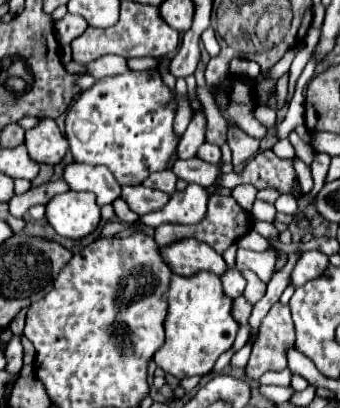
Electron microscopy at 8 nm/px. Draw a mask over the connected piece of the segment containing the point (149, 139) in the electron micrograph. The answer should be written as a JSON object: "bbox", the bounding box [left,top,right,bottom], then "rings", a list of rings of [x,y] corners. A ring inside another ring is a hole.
{"bbox":[65,69,177,185],"rings":[[[157,69],[99,79],[67,111],[65,131],[73,159],[109,167],[121,185],[141,185],[151,173],[167,169],[167,161],[177,147],[173,133],[175,113],[167,107],[169,101],[173,101],[173,95],[163,85]]]}

